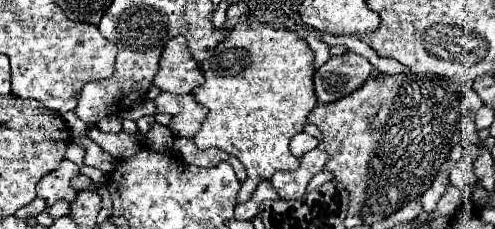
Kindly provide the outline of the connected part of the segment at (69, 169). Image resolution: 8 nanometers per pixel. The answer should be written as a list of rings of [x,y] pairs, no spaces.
[[[67,159],[61,161],[59,169],[43,175],[43,179],[39,179],[37,183],[37,195],[41,199],[45,199],[47,205],[53,205],[57,199],[67,199],[67,201],[73,201],[77,191],[71,189],[69,181],[73,175],[79,173],[79,167]]]

